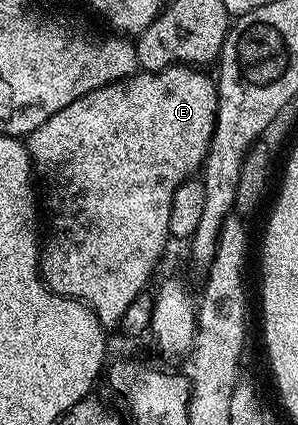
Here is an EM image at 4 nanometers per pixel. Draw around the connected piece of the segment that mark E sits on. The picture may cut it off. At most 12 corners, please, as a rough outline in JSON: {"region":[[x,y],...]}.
{"region":[[111,81],[26,138],[44,284],[116,327],[204,164],[216,82]]}

